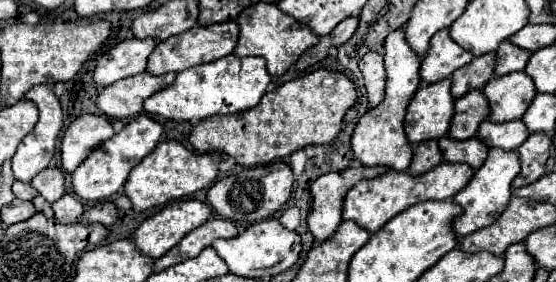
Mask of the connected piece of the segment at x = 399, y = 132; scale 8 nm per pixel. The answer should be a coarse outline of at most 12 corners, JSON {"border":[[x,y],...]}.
{"border":[[405,30],[385,40],[385,100],[355,126],[363,166],[407,170],[403,120],[421,78]]}

